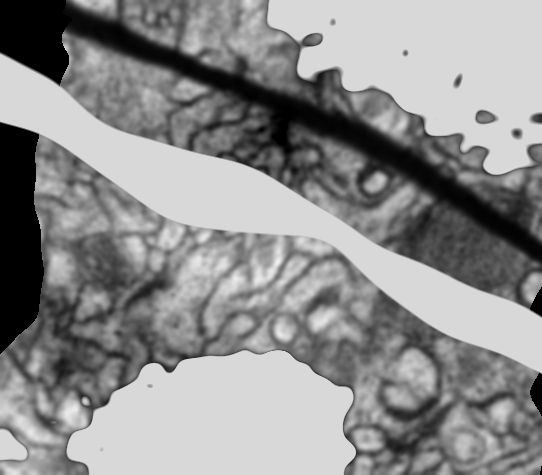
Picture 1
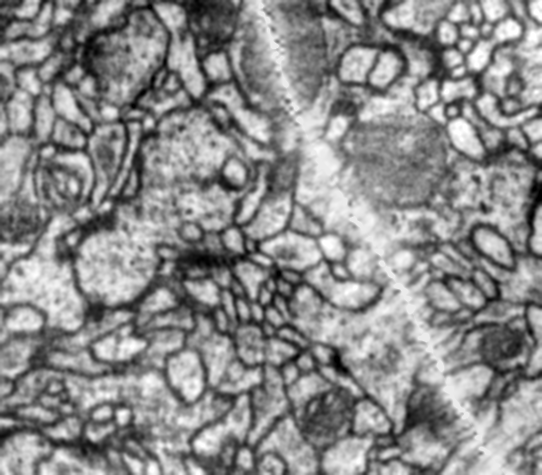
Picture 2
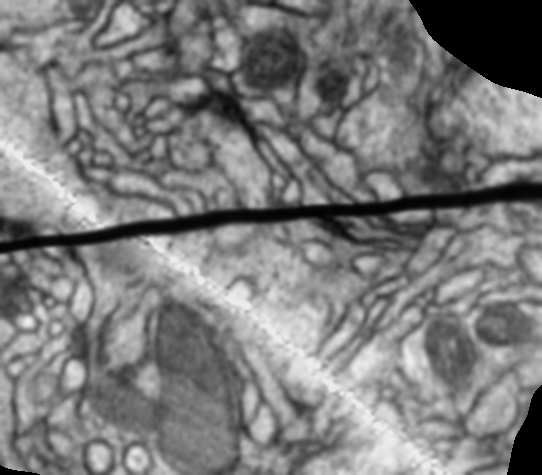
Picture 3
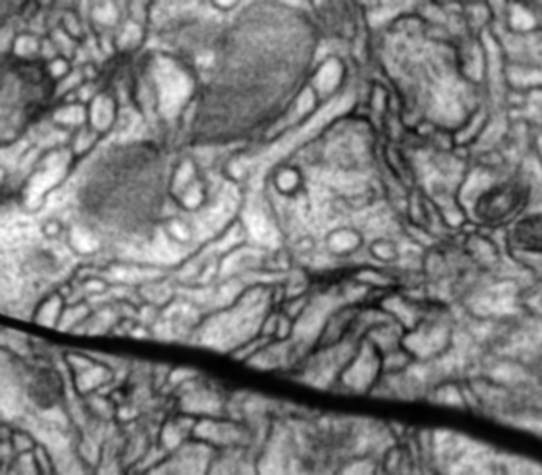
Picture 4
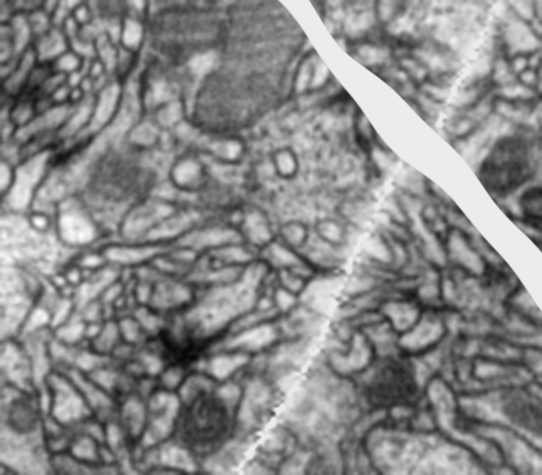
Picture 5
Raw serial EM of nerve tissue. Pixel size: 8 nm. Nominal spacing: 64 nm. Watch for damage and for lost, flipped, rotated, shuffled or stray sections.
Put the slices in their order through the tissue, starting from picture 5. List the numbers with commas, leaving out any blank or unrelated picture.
5, 3, 4, 1, 2

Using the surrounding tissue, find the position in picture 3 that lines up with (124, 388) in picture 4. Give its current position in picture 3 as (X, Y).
(169, 15)

